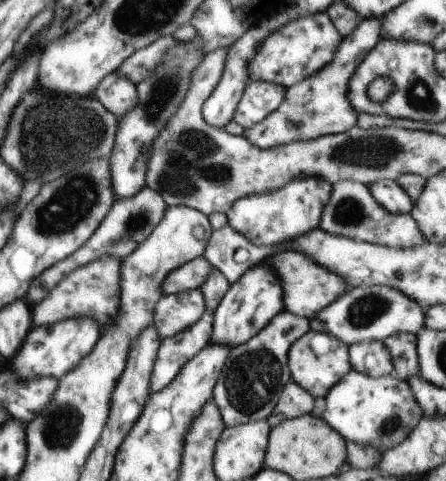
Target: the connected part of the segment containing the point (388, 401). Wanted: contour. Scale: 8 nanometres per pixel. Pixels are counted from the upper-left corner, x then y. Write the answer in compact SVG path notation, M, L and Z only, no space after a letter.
M350 370L324 396L326 409L320 415L346 441L368 445L380 451L396 448L405 441L423 417L410 385L396 374L372 377Z

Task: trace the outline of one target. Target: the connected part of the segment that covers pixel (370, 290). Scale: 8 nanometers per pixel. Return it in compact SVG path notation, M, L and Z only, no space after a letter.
M387 286L348 288L317 315L309 319L313 331L338 338L346 346L361 342L383 341L396 333L418 334L424 327L426 310L399 290Z

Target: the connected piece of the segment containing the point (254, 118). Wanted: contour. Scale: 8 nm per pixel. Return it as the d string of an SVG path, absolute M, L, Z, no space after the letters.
M252 80L240 98L233 119L244 129L252 128L282 104L286 91L274 82Z

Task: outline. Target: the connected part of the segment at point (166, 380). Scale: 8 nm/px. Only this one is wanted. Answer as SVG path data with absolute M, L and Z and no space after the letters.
M204 311L186 330L161 339L148 384L150 393L166 388L180 369L210 343L213 322L213 312Z

